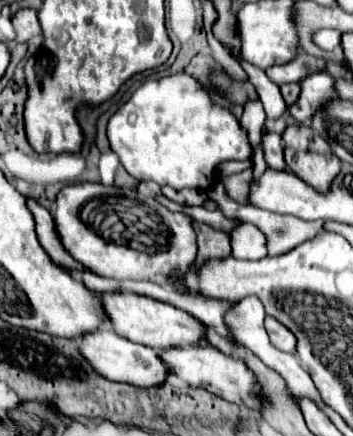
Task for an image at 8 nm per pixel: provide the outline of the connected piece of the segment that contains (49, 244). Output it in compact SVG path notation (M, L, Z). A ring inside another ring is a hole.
M29 199L27 203L29 203L29 209L31 209L31 213L35 217L35 223L37 223L37 237L41 241L43 249L51 255L51 259L55 263L71 269L71 271L77 271L77 273L89 271L85 265L79 265L79 261L75 261L71 257L71 253L67 253L67 249L63 249L63 241L59 241L59 233L55 233L53 215L45 207L37 205L33 199Z

